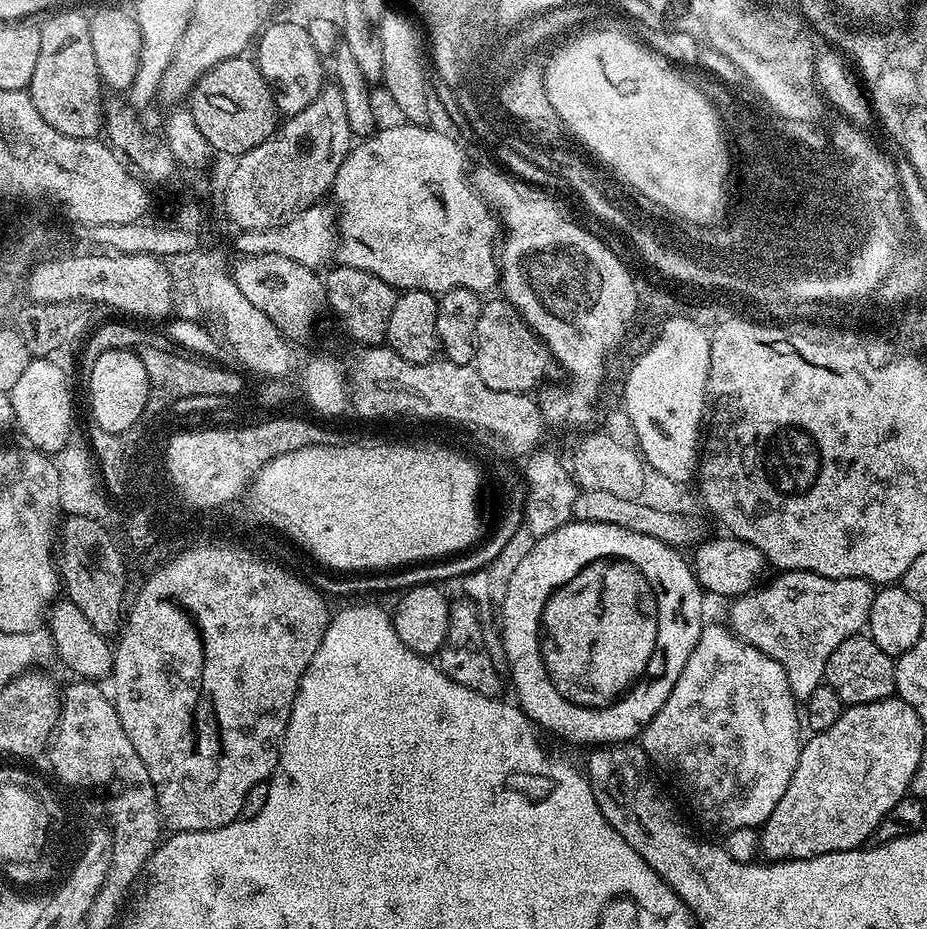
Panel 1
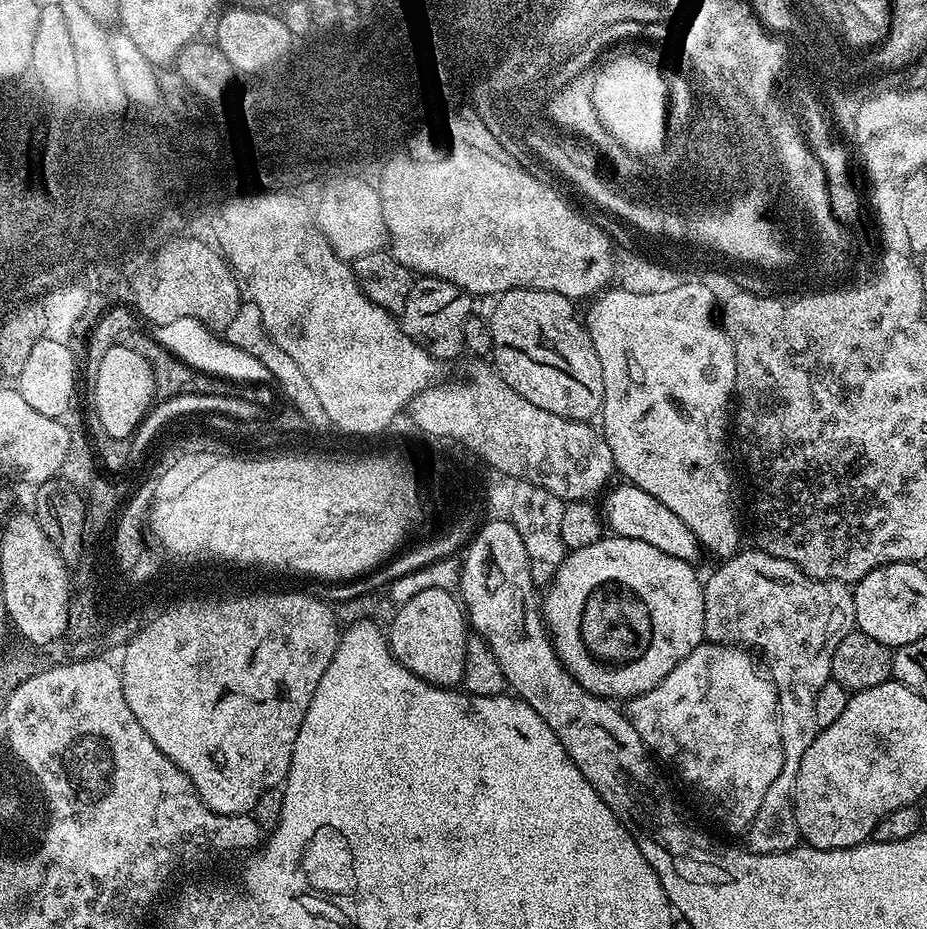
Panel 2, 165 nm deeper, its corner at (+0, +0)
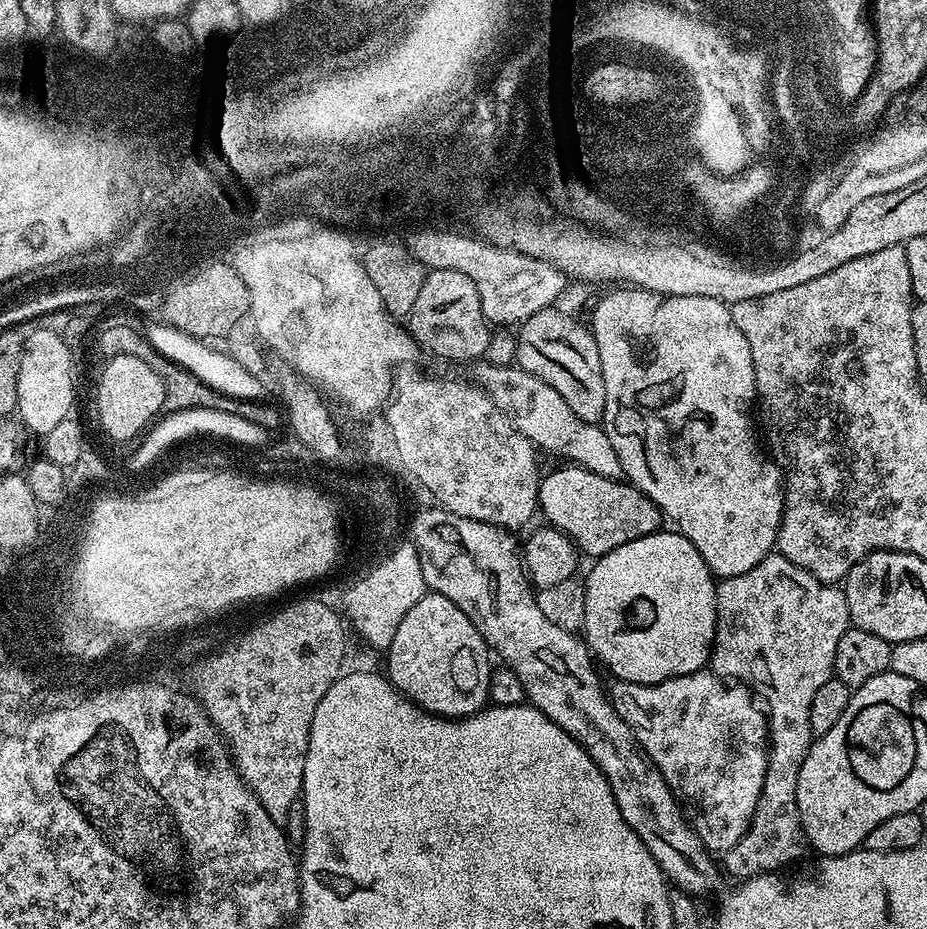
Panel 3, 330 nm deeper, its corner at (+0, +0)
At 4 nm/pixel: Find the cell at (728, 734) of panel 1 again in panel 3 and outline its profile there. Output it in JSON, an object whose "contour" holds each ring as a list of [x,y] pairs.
{"contour":[[[708,670],[657,684],[627,684],[617,679],[611,683],[606,691],[614,710],[622,722],[630,726],[641,750],[664,775],[668,789],[675,795],[684,819],[691,824],[697,838],[709,853],[723,854],[731,850],[752,825],[752,815],[768,769],[768,721],[753,693],[747,687],[725,682]]]}

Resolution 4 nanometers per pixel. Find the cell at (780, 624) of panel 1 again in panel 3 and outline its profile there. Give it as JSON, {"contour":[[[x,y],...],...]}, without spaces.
{"contour":[[[779,554],[768,555],[765,560],[758,562],[758,566],[754,566],[754,570],[746,570],[746,574],[725,576],[717,583],[716,638],[712,642],[711,671],[721,678],[747,686],[759,697],[766,709],[770,741],[768,769],[762,782],[758,806],[752,815],[752,825],[748,827],[746,835],[722,856],[723,871],[727,875],[729,872],[733,881],[743,882],[751,876],[779,873],[784,870],[780,868],[802,859],[804,848],[806,852],[809,847],[798,814],[796,795],[798,770],[802,770],[802,762],[814,739],[810,730],[810,702],[814,693],[828,680],[833,679],[832,667],[834,654],[838,650],[838,638],[842,638],[848,627],[850,617],[843,591],[839,587],[822,583]]]}

